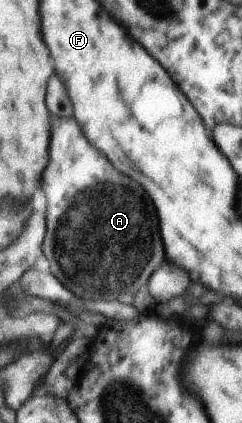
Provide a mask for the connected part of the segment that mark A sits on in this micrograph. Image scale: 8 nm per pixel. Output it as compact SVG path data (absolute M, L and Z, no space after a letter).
M54 118L54 144L50 144L50 154L52 154L50 156L50 168L46 168L46 176L42 178L42 188L46 190L46 198L48 198L48 210L46 210L47 233L43 249L47 260L50 262L51 274L79 297L88 300L116 301L131 299L138 291L146 290L150 276L164 264L164 256L166 256L162 236L160 236L158 212L156 212L156 206L154 206L152 198L148 196L148 192L138 182L134 182L132 178L118 172L110 164L110 160L96 146L92 146L88 142L88 138L84 136L84 132L82 132L80 124L76 122L76 118Z

